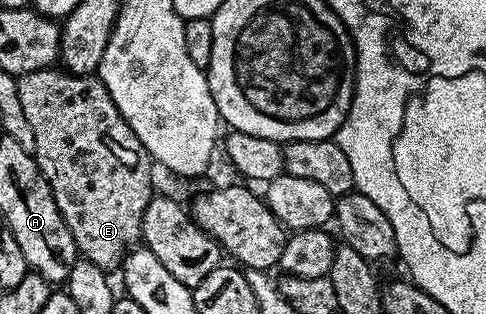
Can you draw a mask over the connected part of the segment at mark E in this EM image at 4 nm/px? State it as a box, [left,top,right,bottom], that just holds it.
[17,68,155,271]

